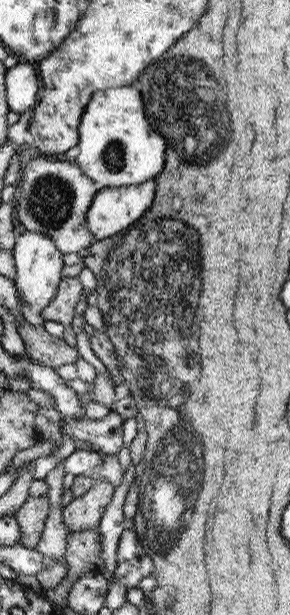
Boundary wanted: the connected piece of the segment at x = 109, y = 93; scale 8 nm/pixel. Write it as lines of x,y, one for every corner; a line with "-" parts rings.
133,86
111,87
103,91
95,92
91,97
86,111
83,113
81,123
78,125
79,156
76,164
87,177
94,181
97,189
105,187
129,187
129,185
141,185
147,179
157,179
165,169
165,139
155,130
147,117
146,107
143,107
141,93

